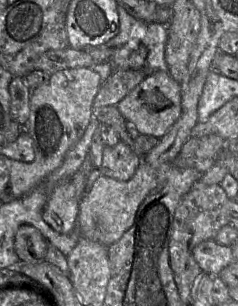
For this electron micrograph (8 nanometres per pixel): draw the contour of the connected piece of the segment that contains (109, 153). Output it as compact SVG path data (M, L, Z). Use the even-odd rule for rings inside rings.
M119 142L114 147L105 146L101 173L103 176L129 181L140 166L142 157L129 145Z

